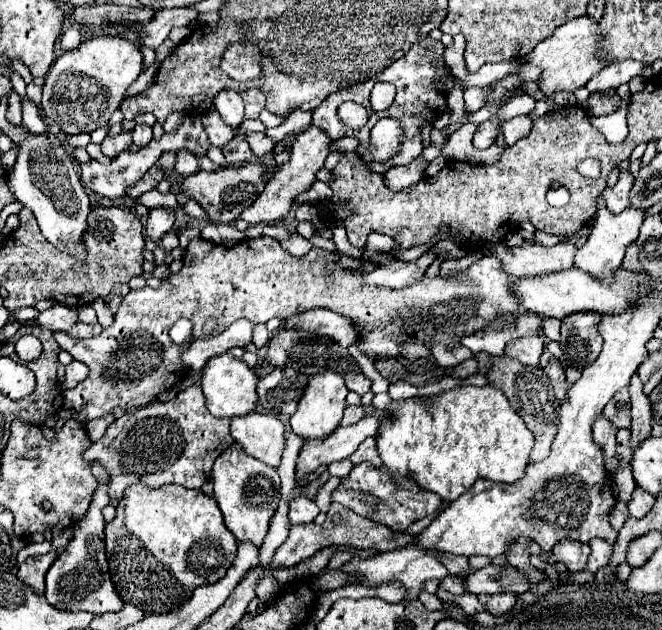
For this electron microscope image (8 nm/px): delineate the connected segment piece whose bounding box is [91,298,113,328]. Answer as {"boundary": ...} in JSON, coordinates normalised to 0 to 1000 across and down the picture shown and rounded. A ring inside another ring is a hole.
{"boundary":[[[150,473],[150,476],[144,476],[137,486],[140,486],[144,495],[147,495],[147,508],[150,508],[150,514],[153,514],[156,521],[162,521],[162,517],[171,511],[171,495],[168,495],[165,483],[162,483],[156,473]]]}

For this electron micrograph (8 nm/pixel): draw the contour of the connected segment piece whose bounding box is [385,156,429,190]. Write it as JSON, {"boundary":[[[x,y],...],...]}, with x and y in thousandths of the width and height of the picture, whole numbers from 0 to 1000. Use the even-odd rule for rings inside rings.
{"boundary":[[[639,248],[627,251],[627,254],[624,254],[621,260],[615,260],[615,263],[594,263],[594,267],[585,270],[585,276],[582,276],[585,295],[588,295],[588,298],[597,298],[597,302],[624,295],[624,292],[630,292],[633,286],[642,283],[645,263],[648,263],[648,257],[645,257]]]}

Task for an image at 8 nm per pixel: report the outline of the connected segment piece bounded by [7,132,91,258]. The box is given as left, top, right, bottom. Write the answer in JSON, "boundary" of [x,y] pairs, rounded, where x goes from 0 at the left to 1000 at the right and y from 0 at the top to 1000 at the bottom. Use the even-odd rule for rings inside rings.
{"boundary":[[[44,210],[44,216],[29,225],[26,235],[26,257],[11,279],[14,302],[20,305],[26,321],[32,321],[53,340],[65,375],[77,387],[95,394],[98,400],[107,400],[110,406],[125,410],[128,394],[122,387],[122,375],[131,362],[128,346],[137,333],[137,324],[107,248],[92,229],[77,225],[71,213]]]}

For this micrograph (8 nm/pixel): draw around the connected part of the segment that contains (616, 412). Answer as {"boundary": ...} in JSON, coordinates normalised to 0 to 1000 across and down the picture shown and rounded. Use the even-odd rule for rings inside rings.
{"boundary":[[[935,619],[923,638],[914,644],[911,660],[920,663],[932,679],[950,679],[953,673],[953,641],[950,641],[950,619]]]}

